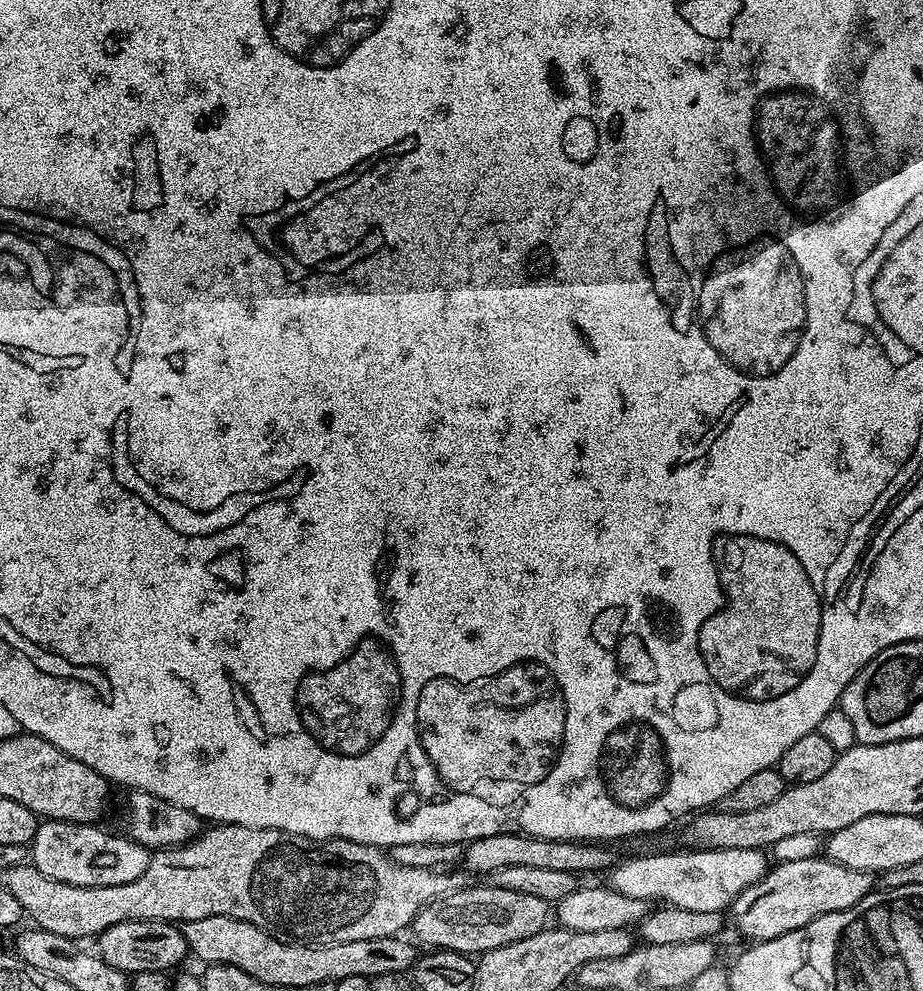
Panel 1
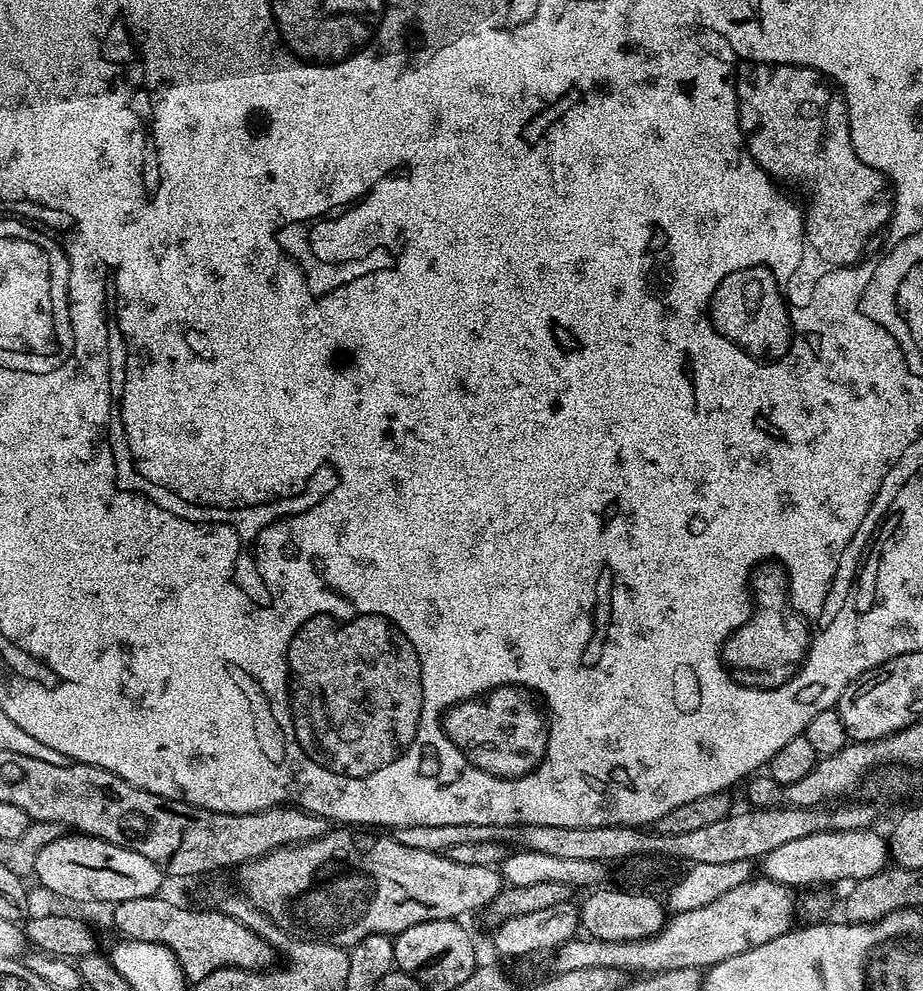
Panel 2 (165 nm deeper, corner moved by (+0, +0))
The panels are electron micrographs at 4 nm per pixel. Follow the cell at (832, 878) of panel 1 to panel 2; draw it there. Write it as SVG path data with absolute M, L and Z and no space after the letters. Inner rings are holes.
M747 880L742 886L734 886L722 898L714 898L710 906L698 906L698 910L675 913L665 923L664 928L658 934L654 934L645 940L634 942L602 942L591 938L573 938L567 940L562 947L555 949L556 956L555 971L566 972L568 970L590 970L591 968L613 968L625 974L655 974L666 970L690 970L699 968L707 970L714 967L718 962L726 958L734 958L751 948L762 946L782 934L786 934L793 927L792 911L798 908L798 904L792 901L793 889L785 884L779 884L773 880Z

